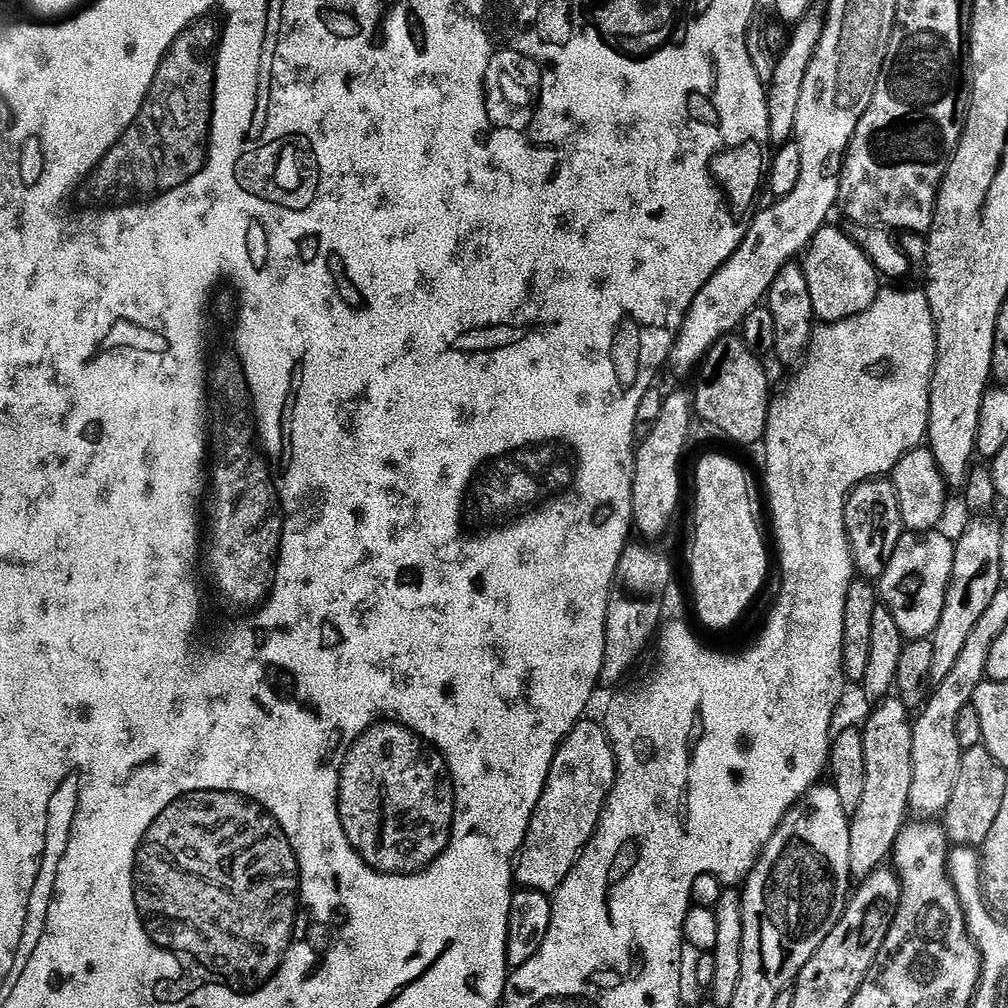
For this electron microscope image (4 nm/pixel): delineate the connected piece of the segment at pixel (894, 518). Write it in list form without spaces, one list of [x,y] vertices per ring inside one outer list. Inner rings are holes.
[[[877,478],[858,485],[848,495],[844,521],[855,571],[865,580],[879,581],[890,562],[890,554],[894,554],[894,546],[898,546],[900,537],[906,531],[896,487],[892,485],[891,479]]]

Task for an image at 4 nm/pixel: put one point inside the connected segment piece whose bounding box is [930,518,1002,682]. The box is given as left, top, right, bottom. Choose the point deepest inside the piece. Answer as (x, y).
(976, 577)

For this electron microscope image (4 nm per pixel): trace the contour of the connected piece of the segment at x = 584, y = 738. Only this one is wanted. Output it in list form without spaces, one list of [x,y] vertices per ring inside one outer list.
[[[591,718],[581,720],[554,754],[546,786],[530,818],[520,855],[516,857],[514,880],[521,889],[555,894],[562,882],[566,882],[566,874],[574,870],[585,846],[596,833],[615,781],[616,759],[607,732]]]

